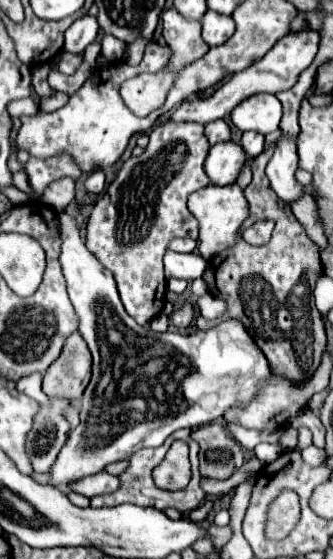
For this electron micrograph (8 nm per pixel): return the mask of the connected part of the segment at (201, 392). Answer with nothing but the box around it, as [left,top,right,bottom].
[51,212,271,486]

